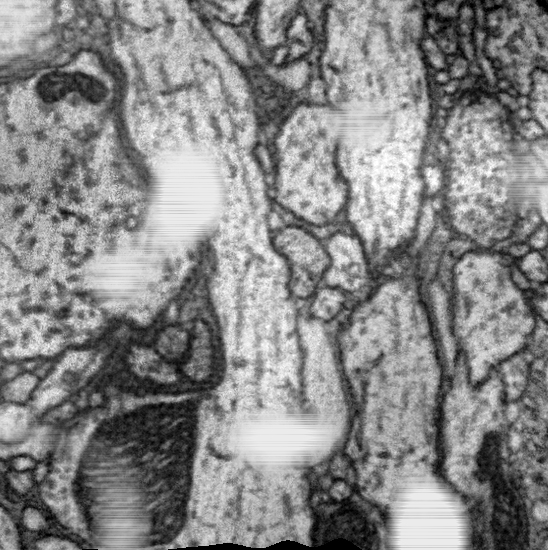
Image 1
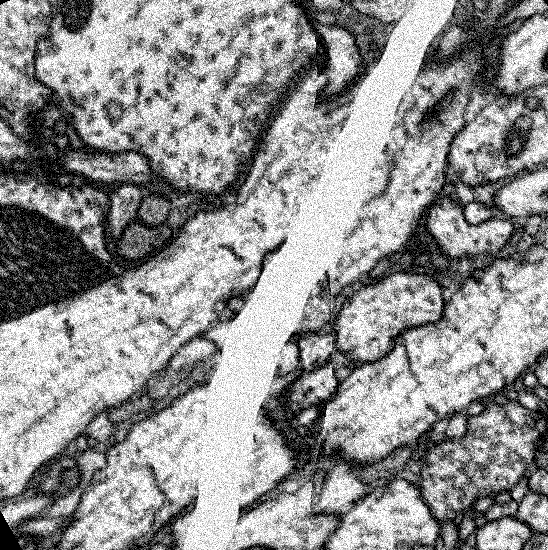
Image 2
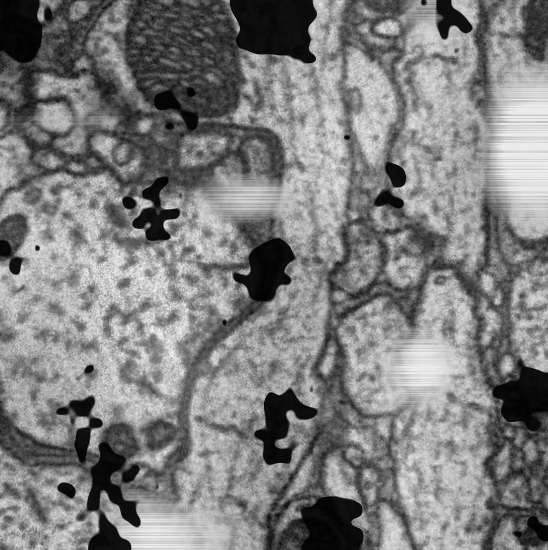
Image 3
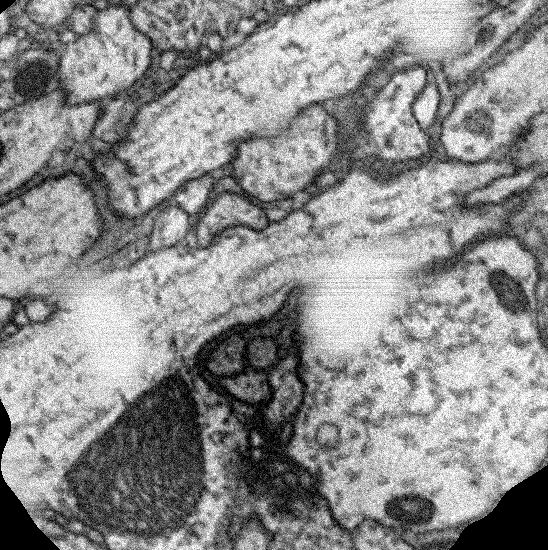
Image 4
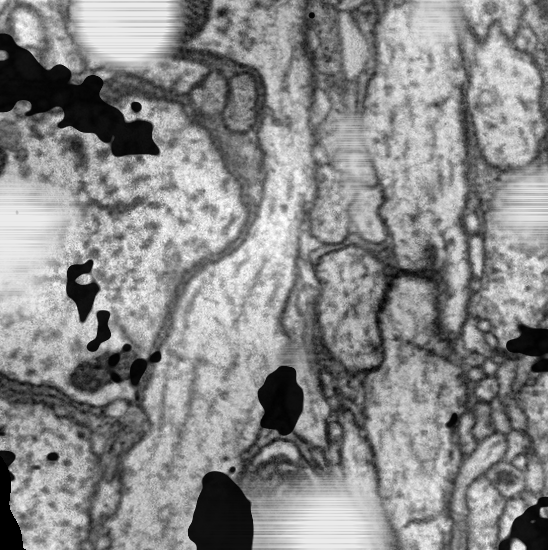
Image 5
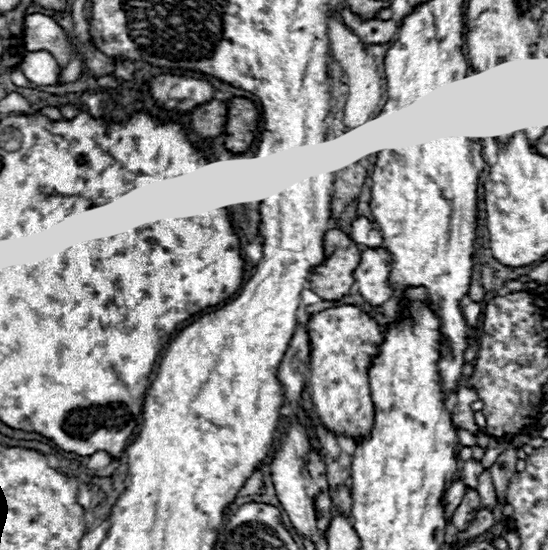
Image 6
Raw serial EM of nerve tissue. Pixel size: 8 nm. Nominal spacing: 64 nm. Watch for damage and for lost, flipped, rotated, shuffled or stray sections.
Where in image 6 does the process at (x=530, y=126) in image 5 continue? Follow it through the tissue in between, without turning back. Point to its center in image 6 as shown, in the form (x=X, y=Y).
(x=524, y=228)

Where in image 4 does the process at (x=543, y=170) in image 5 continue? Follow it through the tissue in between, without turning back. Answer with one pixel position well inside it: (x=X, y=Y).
(x=81, y=19)

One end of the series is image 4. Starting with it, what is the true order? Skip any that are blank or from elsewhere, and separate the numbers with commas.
4, 2, 1, 3, 6, 5

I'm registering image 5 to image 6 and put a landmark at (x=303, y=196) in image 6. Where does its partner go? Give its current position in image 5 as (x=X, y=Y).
(x=293, y=137)

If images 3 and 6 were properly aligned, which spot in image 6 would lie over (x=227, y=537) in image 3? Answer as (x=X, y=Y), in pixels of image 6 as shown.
(x=176, y=530)

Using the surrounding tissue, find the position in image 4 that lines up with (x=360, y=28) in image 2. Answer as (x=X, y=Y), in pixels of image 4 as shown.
(x=542, y=256)

